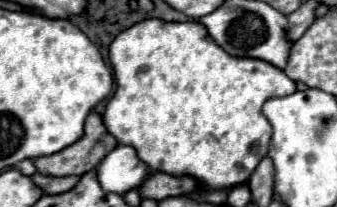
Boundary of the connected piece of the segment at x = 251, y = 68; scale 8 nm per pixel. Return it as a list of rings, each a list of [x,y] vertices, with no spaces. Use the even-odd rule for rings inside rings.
[[[149,18],[147,22],[137,22],[135,26],[129,26],[127,30],[119,32],[115,36],[115,40],[109,46],[109,62],[113,66],[113,74],[115,74],[115,94],[109,100],[105,114],[103,114],[103,122],[107,126],[107,130],[117,138],[119,144],[127,144],[133,146],[137,150],[137,156],[155,172],[167,172],[167,174],[189,174],[193,176],[201,186],[209,188],[209,190],[221,190],[221,188],[233,188],[241,182],[245,182],[251,172],[255,170],[255,166],[261,162],[261,158],[267,154],[267,146],[271,140],[271,124],[265,118],[261,106],[269,100],[269,98],[277,98],[277,96],[287,96],[293,94],[297,90],[297,84],[287,78],[287,74],[283,70],[279,70],[277,66],[271,66],[269,62],[257,60],[257,58],[235,58],[231,54],[227,54],[221,46],[217,46],[213,42],[213,38],[207,34],[207,28],[197,22],[163,22],[159,18]]]

